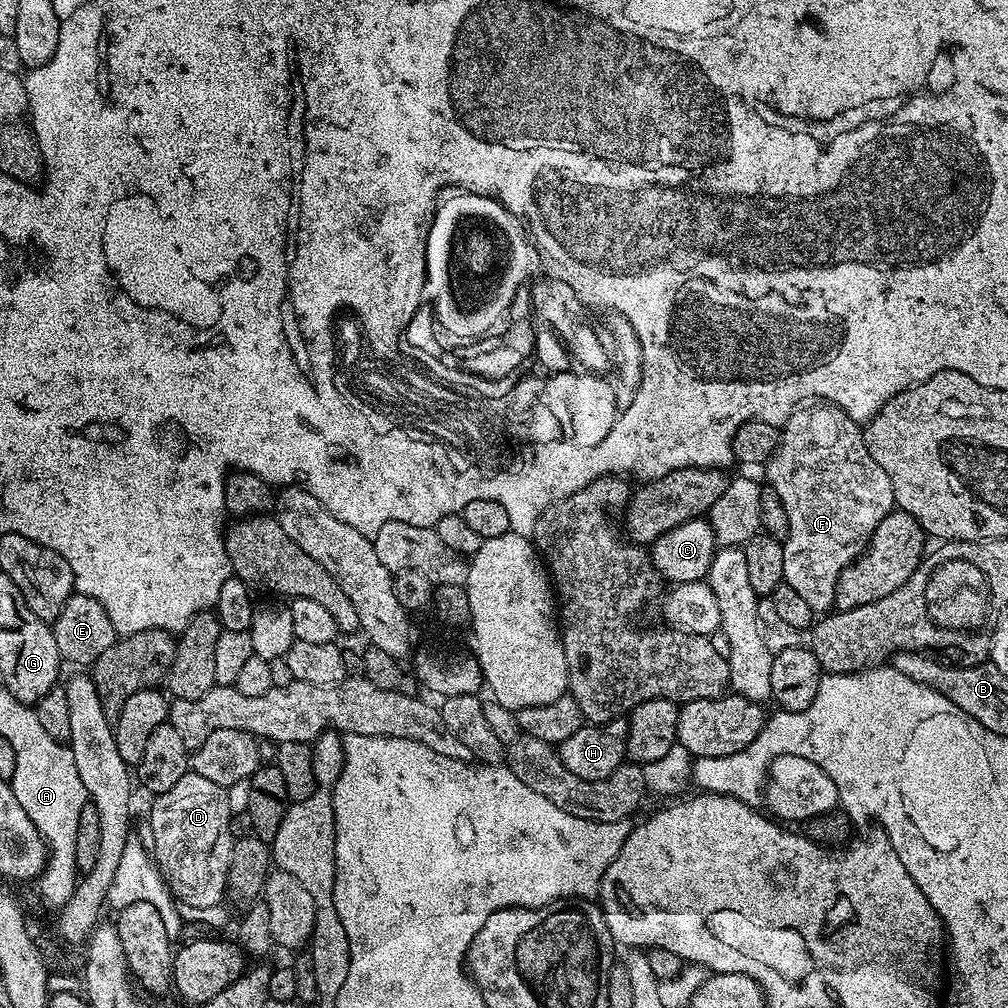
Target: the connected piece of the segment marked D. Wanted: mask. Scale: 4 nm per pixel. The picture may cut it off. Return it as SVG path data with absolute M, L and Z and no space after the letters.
M190 770L185 776L178 778L178 783L171 790L159 793L153 800L156 801L153 802L152 809L146 813L151 833L154 834L150 856L158 865L169 891L179 903L186 906L209 908L221 903L228 888L230 854L234 839L234 831L231 828L234 813L228 801L227 791L222 786L202 778L202 774Z

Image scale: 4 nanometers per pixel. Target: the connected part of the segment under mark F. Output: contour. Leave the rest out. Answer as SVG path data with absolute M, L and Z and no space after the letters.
M808 402L793 410L790 418L785 420L780 428L780 441L774 450L774 454L768 459L766 471L768 471L768 480L772 483L769 484L771 491L775 492L777 498L780 499L788 519L788 536L782 541L784 545L782 550L783 583L794 586L794 590L805 599L806 603L812 608L813 613L827 613L836 601L836 583L841 570L852 565L853 561L863 553L878 526L878 522L894 510L896 499L894 498L894 490L890 486L890 478L886 478L886 470L882 470L882 466L878 466L878 462L874 462L874 458L870 458L870 450L864 441L861 425L850 419L837 404L827 402Z

